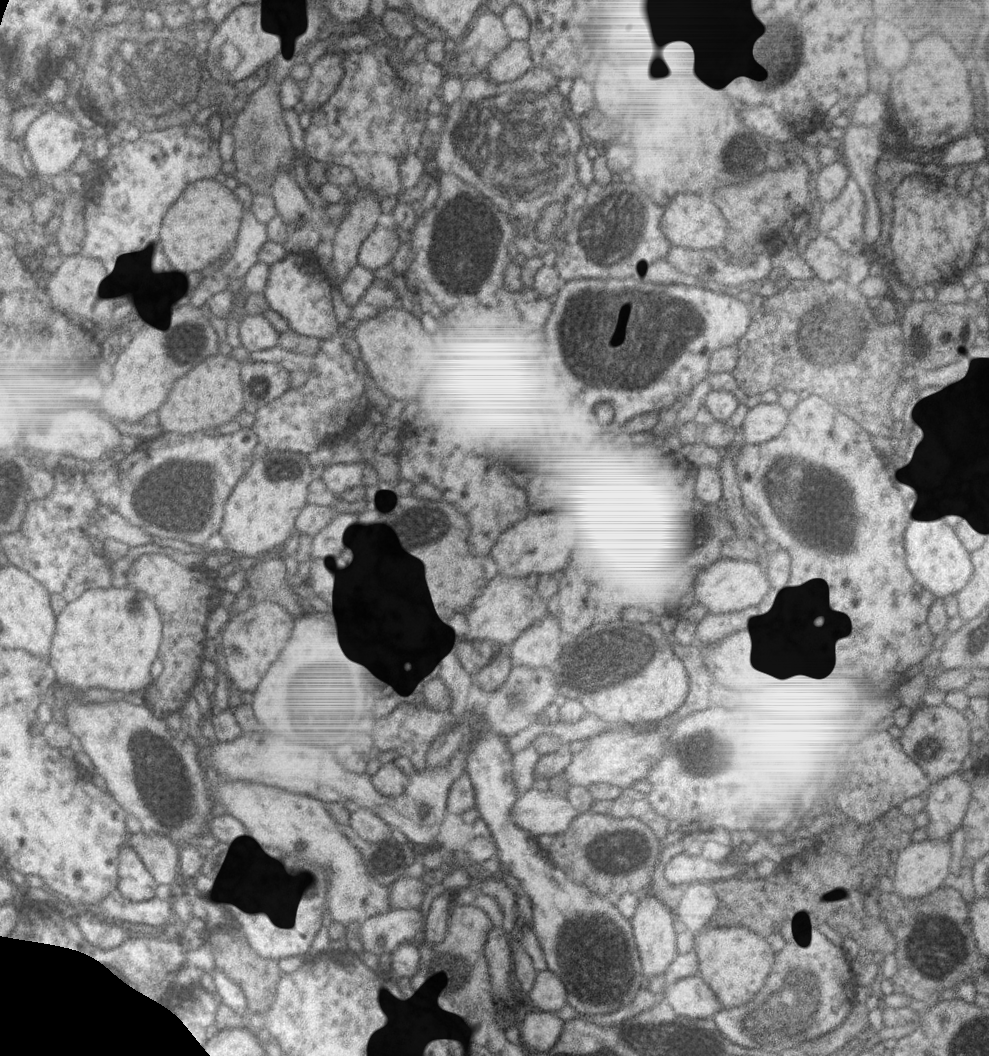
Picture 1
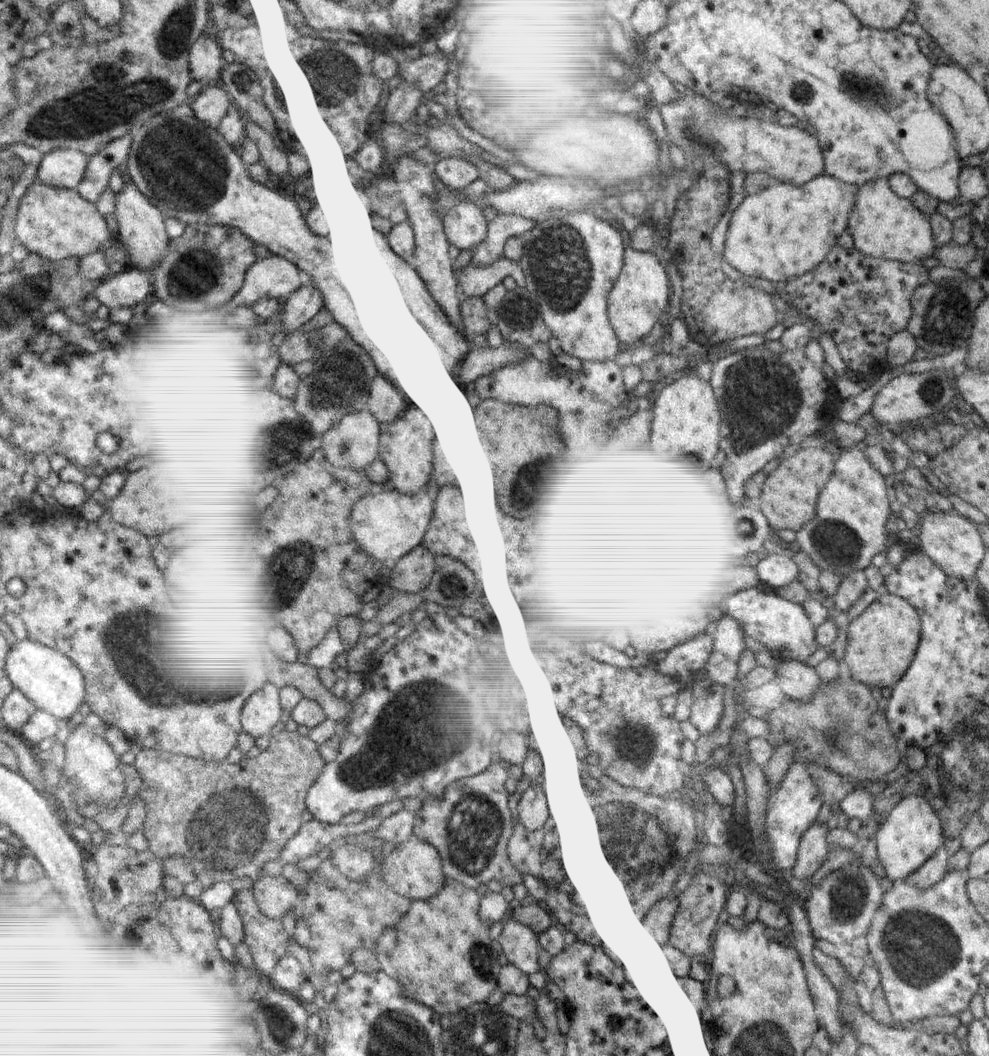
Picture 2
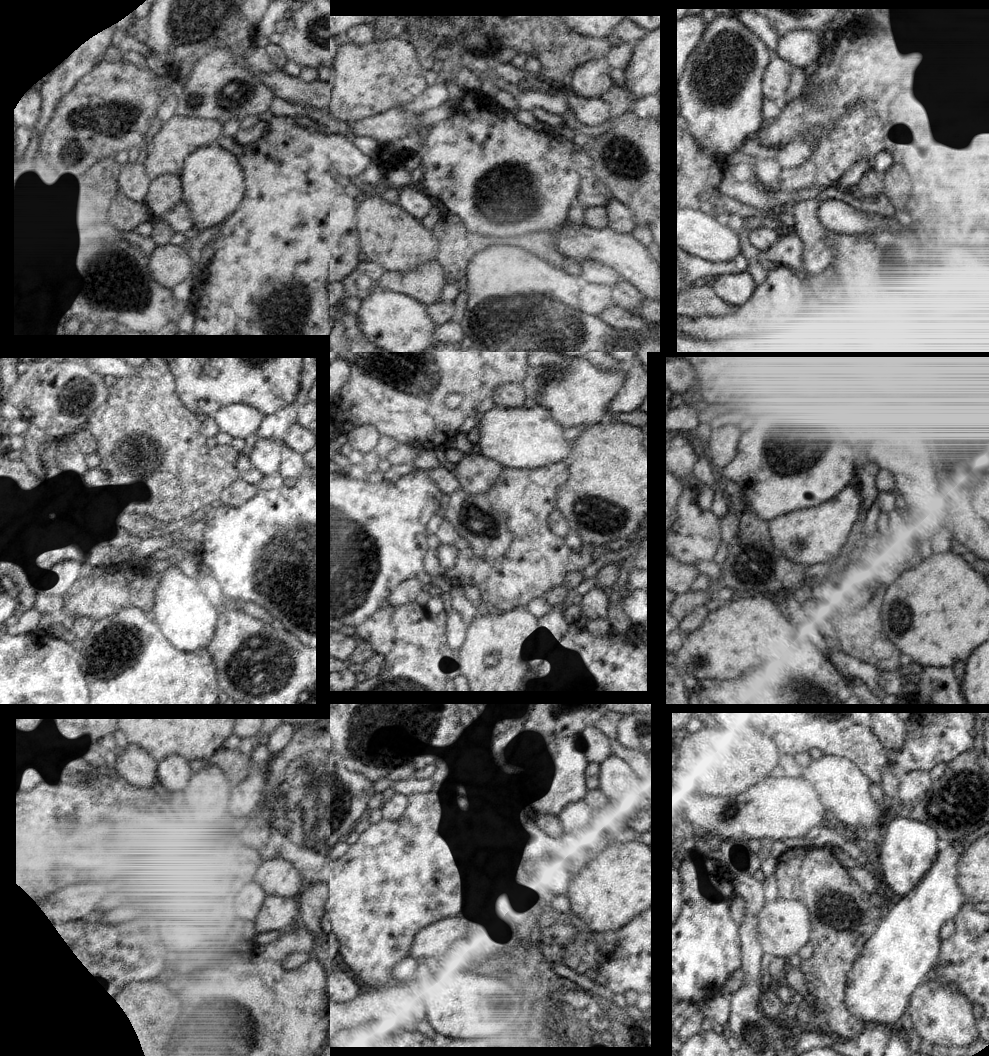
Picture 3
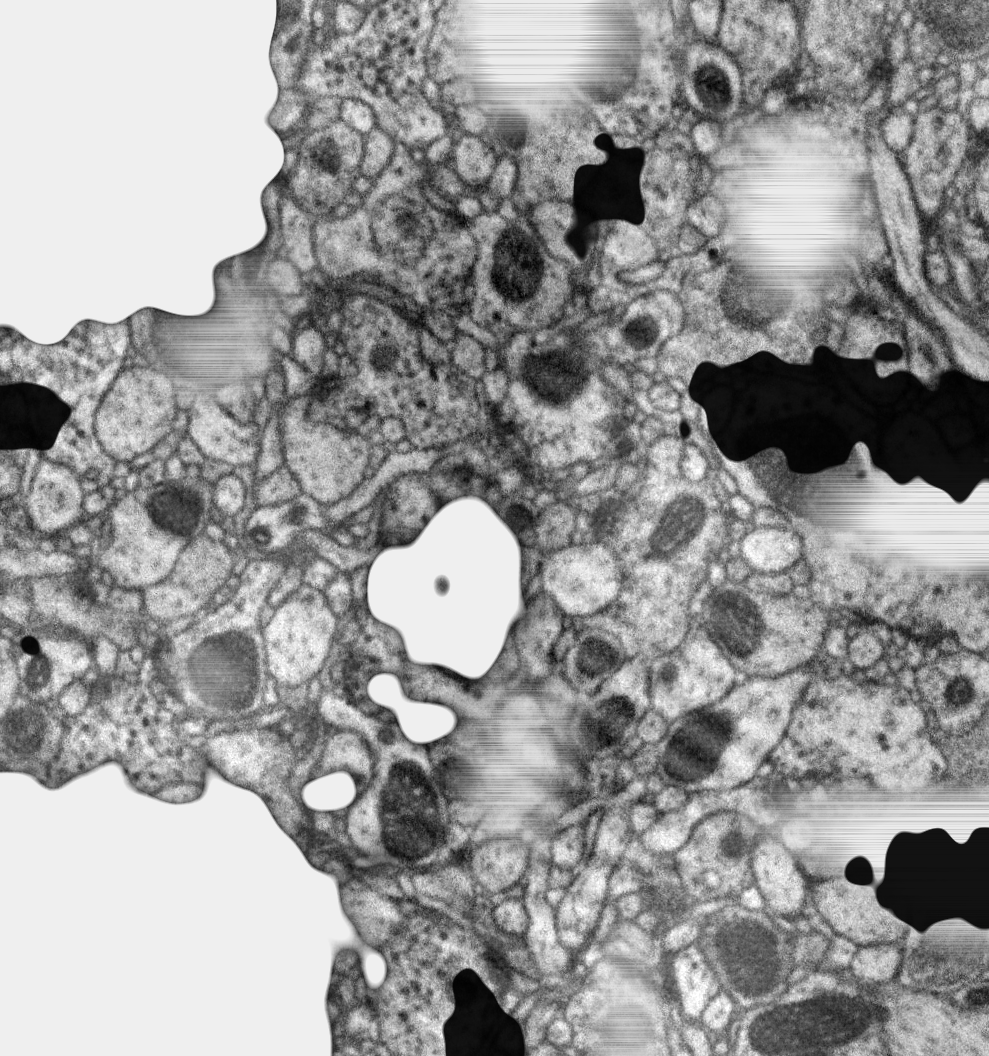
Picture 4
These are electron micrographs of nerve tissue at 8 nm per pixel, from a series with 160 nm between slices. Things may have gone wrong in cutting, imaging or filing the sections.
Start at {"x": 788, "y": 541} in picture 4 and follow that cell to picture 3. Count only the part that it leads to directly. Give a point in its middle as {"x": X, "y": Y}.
{"x": 396, "y": 322}

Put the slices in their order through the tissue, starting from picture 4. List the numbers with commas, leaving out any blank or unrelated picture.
4, 2, 1, 3

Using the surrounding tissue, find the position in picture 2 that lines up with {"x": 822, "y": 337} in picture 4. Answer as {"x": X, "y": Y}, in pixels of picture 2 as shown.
{"x": 154, "y": 791}

